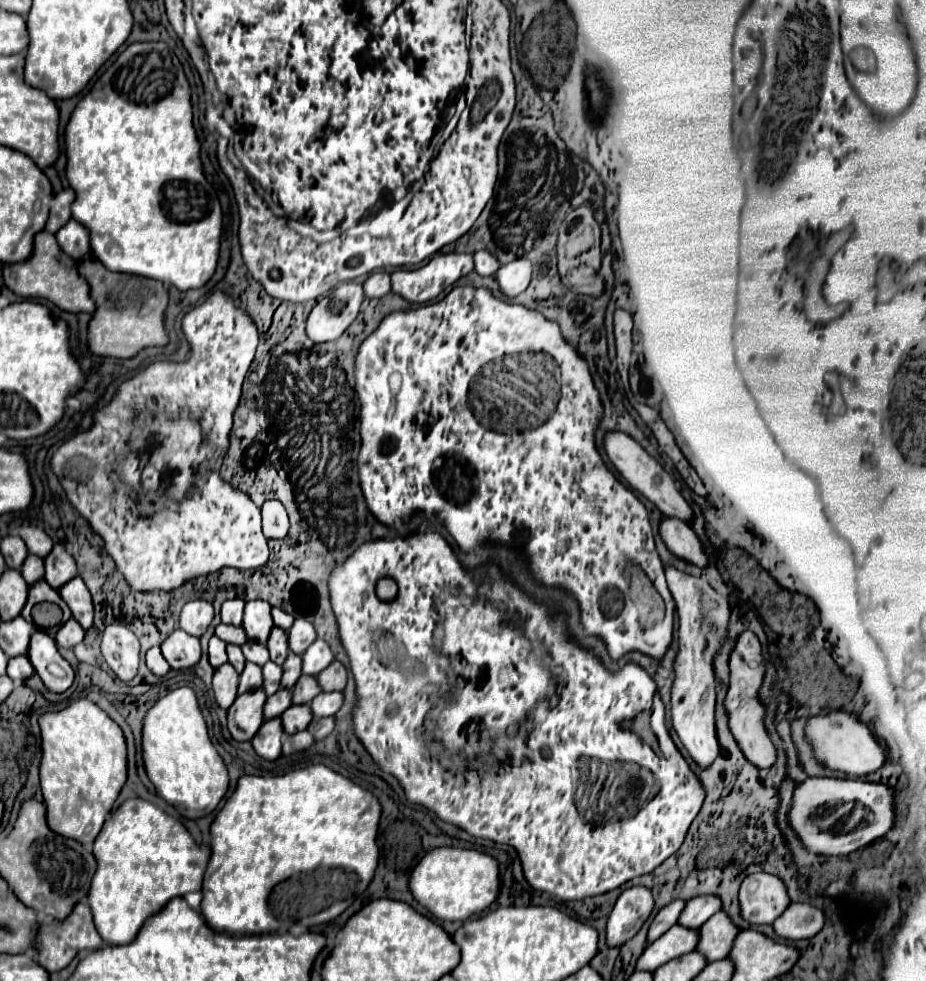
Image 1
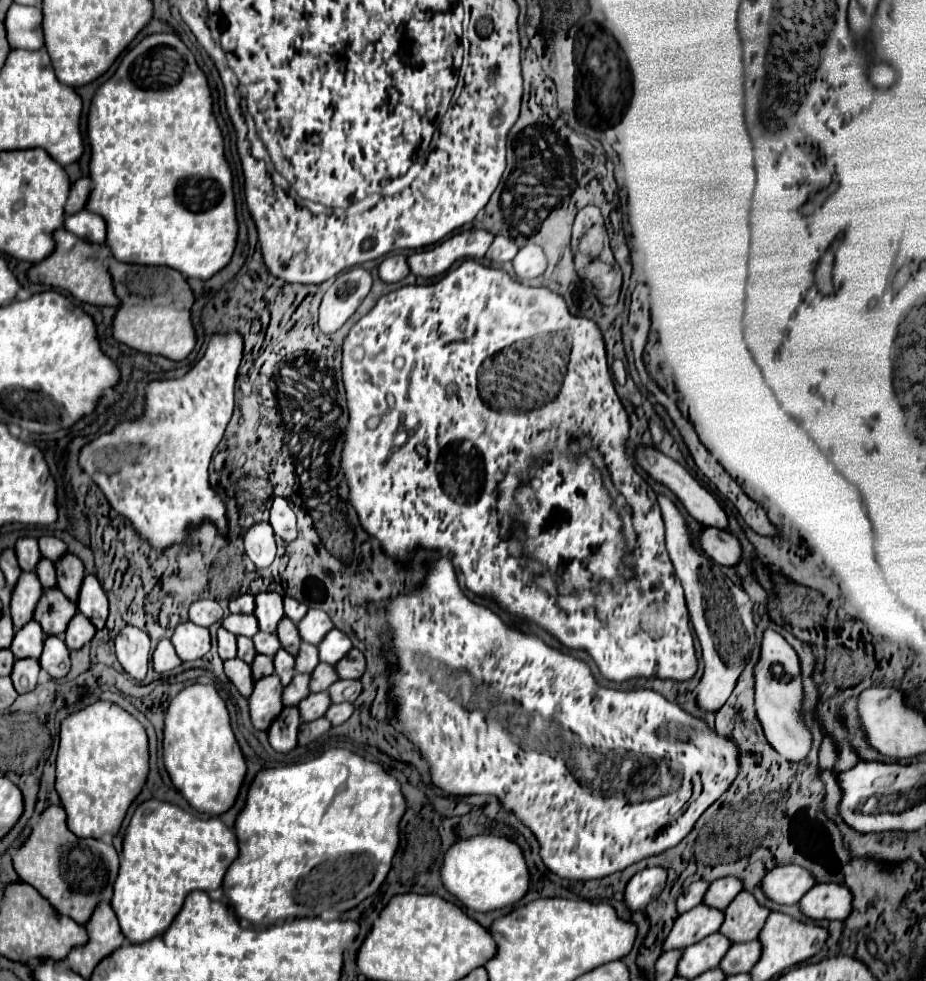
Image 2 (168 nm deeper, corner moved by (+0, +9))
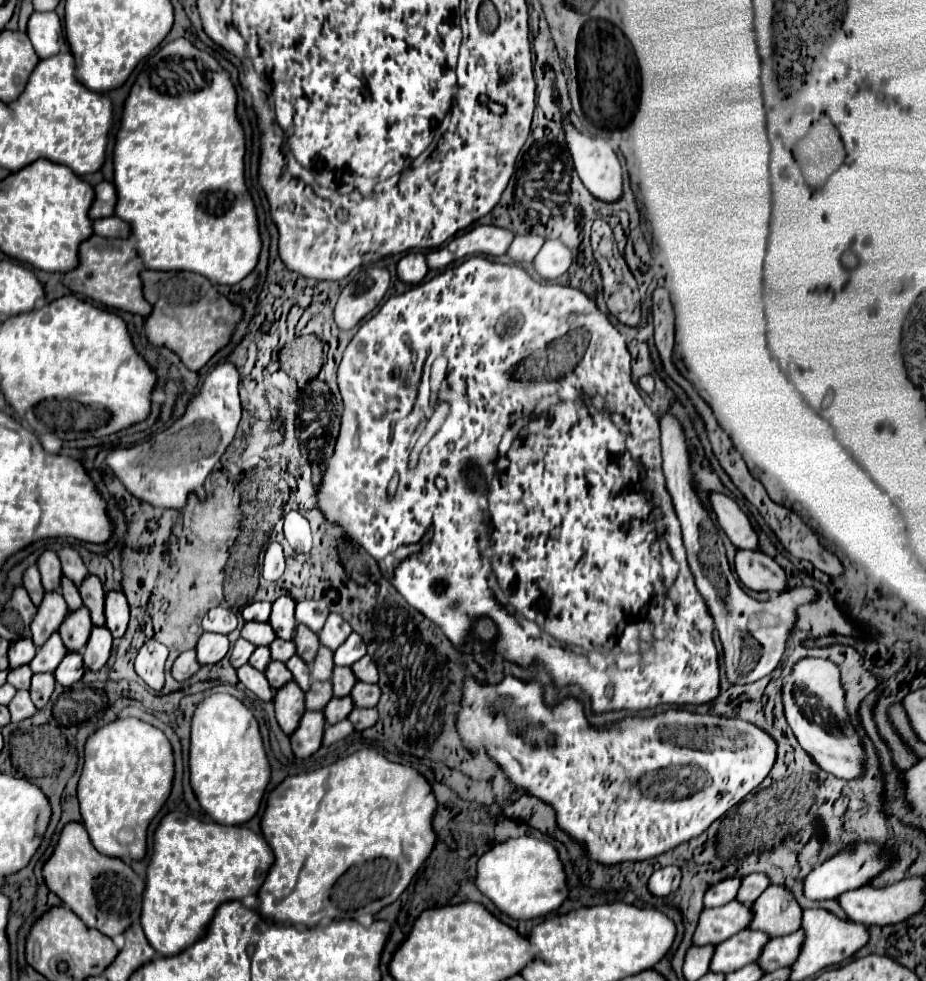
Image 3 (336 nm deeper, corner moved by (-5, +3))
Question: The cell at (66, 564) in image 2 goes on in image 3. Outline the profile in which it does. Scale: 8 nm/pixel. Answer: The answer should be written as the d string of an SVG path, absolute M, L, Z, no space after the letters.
M90 575L90 577L86 577L86 581L82 581L82 585L78 589L80 589L84 605L92 613L94 625L96 627L106 625L106 617L104 617L104 597L106 597L106 591L104 591L100 579L96 575Z

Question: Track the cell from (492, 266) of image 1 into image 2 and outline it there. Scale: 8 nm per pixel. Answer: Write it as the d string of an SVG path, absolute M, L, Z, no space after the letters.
M497 235L495 241L491 243L491 247L487 249L485 259L491 263L505 263L505 261L511 261L517 255L517 251L519 251L519 247L509 237Z

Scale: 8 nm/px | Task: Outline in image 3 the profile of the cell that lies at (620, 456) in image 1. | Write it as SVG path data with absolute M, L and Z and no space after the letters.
M712 493L710 503L712 503L716 517L720 519L720 527L724 529L728 539L736 545L736 549L760 551L758 533L750 525L748 515L738 507L738 503L734 499L730 499L728 495Z

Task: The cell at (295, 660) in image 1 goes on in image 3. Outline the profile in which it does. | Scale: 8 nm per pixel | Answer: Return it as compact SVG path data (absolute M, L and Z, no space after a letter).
M320 647L318 657L314 659L314 665L312 665L312 679L328 681L332 677L332 669L334 669L334 651Z

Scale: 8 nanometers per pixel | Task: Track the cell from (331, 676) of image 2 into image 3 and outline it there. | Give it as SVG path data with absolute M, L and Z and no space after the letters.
M336 667L332 675L332 685L334 685L334 697L346 697L350 695L352 687L356 685L356 675L350 667Z

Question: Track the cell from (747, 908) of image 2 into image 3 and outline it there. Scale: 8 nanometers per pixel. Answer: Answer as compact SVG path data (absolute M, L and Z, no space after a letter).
M770 885L770 889L754 901L754 921L750 929L766 929L770 937L780 937L798 931L800 925L802 907L784 885Z

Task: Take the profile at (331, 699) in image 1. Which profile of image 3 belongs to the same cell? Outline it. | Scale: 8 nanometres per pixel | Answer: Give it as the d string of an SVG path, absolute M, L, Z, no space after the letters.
M358 683L354 685L352 693L356 707L376 707L378 699L380 699L380 687L378 685L370 685L370 683Z

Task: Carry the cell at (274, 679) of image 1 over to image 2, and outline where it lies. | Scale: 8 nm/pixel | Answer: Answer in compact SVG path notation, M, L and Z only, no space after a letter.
M279 649L273 661L275 661L275 673L281 679L281 685L287 685L291 681L291 677L295 675L295 657L285 653L283 649Z

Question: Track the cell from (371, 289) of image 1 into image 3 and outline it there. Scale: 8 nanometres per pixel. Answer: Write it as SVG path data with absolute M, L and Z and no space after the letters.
M412 251L412 253L406 253L400 261L398 261L398 277L404 281L404 283L420 283L426 273L428 273L428 263L426 263L426 257L424 253L420 251Z

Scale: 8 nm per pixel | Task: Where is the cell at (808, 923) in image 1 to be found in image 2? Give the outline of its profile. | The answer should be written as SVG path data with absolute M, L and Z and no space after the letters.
M821 883L811 887L799 901L799 909L805 917L821 919L839 919L843 921L851 913L851 893L845 885Z

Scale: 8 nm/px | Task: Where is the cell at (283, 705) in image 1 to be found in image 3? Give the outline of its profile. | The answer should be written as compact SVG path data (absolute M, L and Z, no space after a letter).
M314 681L310 691L306 693L306 709L312 709L312 711L322 711L328 701L334 697L332 693L332 683L330 681Z

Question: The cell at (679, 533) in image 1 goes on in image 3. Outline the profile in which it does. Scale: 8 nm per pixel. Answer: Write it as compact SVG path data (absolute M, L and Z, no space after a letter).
M740 551L736 553L736 573L740 581L752 591L784 593L788 589L788 579L784 569L768 555L760 551Z

